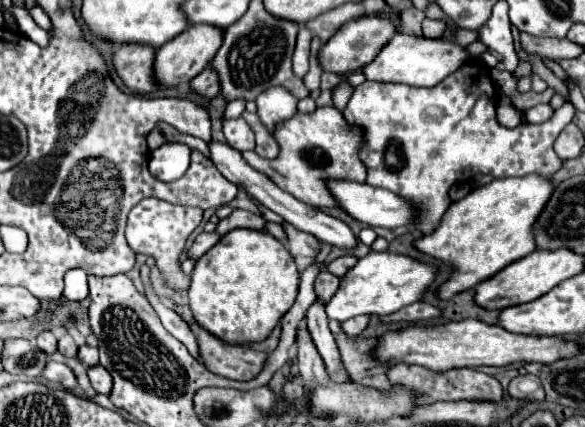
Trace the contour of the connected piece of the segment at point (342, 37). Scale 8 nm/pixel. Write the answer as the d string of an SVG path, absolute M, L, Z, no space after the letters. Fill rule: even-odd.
M356 20L354 24L346 24L346 28L340 28L334 38L324 42L318 50L318 64L324 72L332 74L350 74L374 60L378 54L378 48L386 44L394 36L394 22L392 20Z

